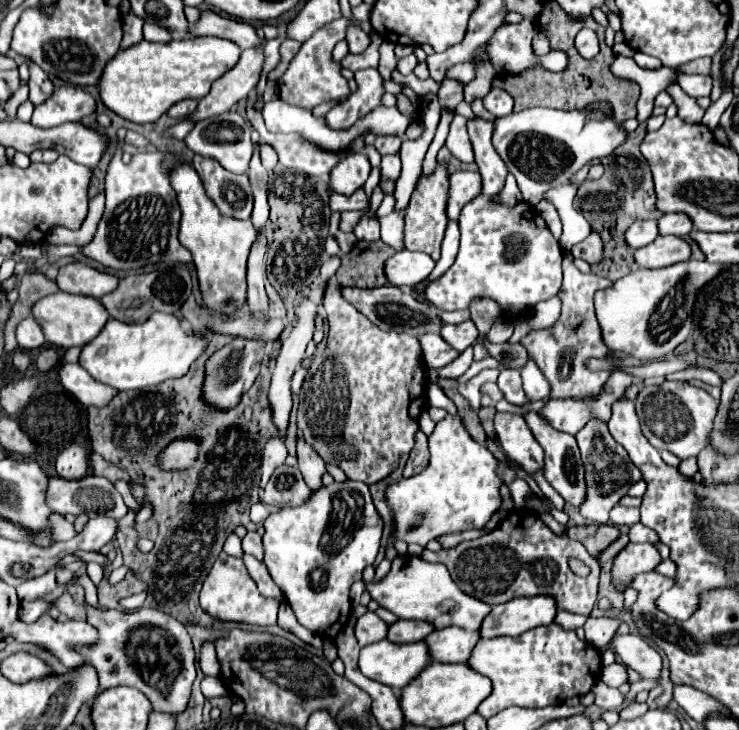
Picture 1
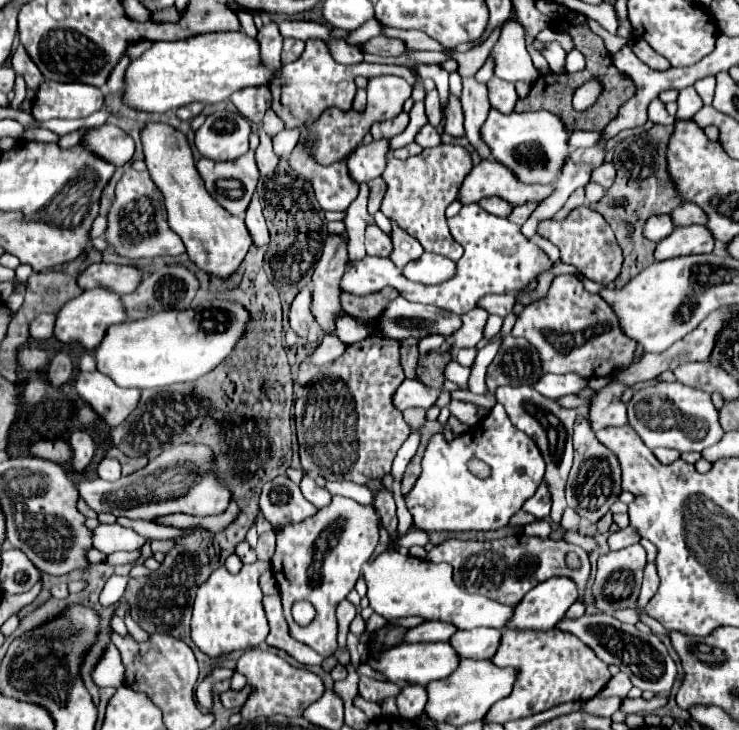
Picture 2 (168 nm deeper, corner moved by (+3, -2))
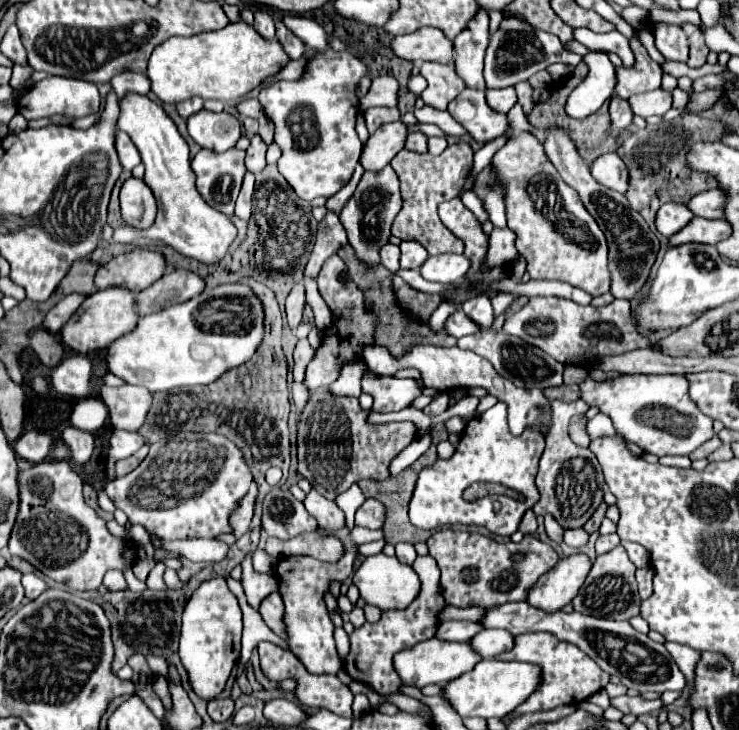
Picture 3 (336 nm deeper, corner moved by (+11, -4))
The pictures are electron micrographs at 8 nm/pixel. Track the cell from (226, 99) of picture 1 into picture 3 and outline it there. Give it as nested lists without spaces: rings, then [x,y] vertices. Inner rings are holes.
[[[255,11],[255,23],[253,25],[265,39],[275,37],[275,21],[267,11]]]

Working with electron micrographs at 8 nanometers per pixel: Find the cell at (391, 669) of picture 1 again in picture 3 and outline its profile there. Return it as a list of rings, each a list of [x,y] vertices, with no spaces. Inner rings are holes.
[[[429,639],[429,641],[417,643],[415,647],[397,653],[395,659],[393,659],[399,677],[401,677],[407,685],[415,685],[415,687],[419,687],[419,689],[425,687],[425,685],[429,685],[429,683],[447,685],[449,681],[457,679],[461,673],[471,671],[471,669],[477,665],[477,661],[481,661],[481,655],[479,655],[469,643],[441,641],[441,639]]]

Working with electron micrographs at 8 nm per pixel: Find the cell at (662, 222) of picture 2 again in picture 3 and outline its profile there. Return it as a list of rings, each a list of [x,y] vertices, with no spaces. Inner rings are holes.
[[[665,203],[661,205],[661,209],[657,211],[657,231],[665,237],[671,237],[673,233],[681,231],[689,219],[693,219],[693,213],[689,213],[687,203]]]

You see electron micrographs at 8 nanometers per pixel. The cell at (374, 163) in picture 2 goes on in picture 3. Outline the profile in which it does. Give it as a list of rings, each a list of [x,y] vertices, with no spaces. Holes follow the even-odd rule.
[[[393,121],[377,129],[363,147],[361,163],[367,171],[381,171],[403,147],[407,141],[407,125],[403,121]]]

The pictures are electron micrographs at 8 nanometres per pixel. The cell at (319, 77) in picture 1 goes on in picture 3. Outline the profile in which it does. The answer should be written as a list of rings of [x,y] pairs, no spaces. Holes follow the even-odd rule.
[[[327,49],[319,53],[311,63],[303,79],[299,81],[277,81],[271,87],[259,91],[257,99],[263,105],[265,115],[275,125],[275,143],[281,147],[283,155],[279,157],[279,173],[287,179],[299,199],[313,201],[315,197],[333,197],[353,175],[357,159],[361,155],[363,143],[355,133],[355,117],[359,111],[357,83],[367,75],[367,67],[361,59],[349,51]]]

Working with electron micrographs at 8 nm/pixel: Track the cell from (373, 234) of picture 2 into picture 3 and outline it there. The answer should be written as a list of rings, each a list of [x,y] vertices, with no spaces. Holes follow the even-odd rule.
[[[387,243],[383,249],[381,249],[381,263],[389,269],[389,271],[399,271],[399,257],[401,257],[401,251],[397,245],[391,245]]]

